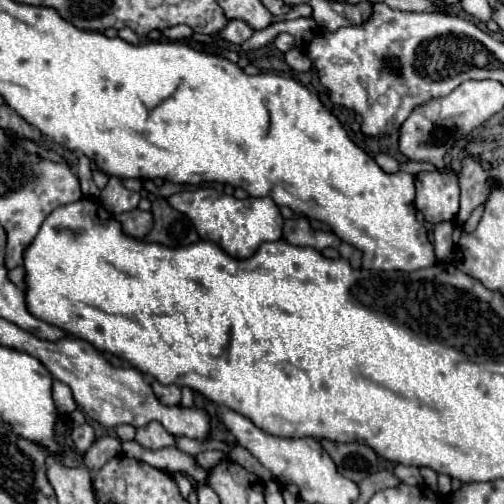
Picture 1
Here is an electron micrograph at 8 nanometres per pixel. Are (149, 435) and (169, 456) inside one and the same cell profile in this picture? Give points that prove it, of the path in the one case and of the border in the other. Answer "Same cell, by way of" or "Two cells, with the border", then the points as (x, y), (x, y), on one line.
Two cells, with the border (135, 440), (146, 449), (156, 450), (163, 449), (164, 447), (175, 446)

